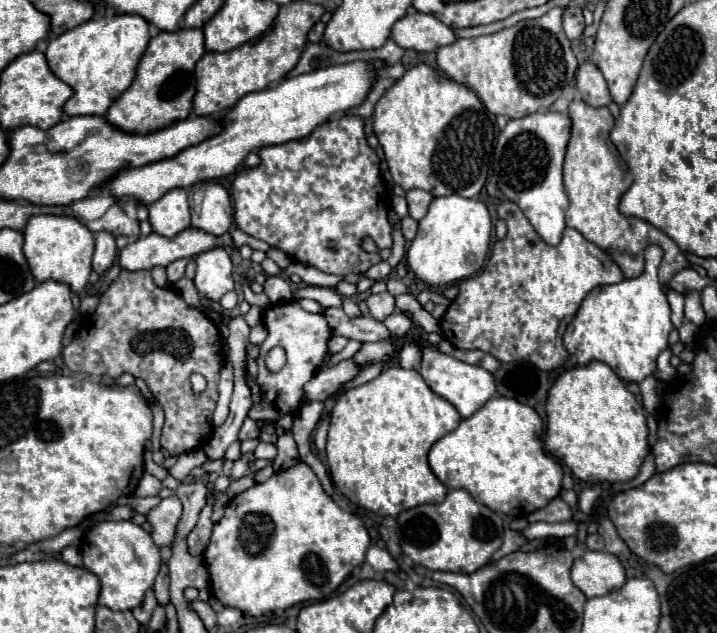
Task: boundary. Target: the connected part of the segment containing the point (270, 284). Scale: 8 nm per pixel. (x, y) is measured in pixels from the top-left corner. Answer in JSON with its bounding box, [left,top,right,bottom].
[264,276,292,304]

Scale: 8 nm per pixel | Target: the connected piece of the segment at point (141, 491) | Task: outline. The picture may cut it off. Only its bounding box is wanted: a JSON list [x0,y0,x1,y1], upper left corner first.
[134,474,162,496]

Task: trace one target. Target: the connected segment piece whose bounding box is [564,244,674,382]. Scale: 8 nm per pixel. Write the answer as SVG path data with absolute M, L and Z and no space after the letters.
M650 244L644 250L646 266L640 276L624 278L618 284L598 286L582 300L574 320L564 332L564 346L580 366L590 360L606 362L626 382L642 382L646 376L654 374L656 358L668 348L668 334L674 328L666 294L658 282L662 254L660 246Z

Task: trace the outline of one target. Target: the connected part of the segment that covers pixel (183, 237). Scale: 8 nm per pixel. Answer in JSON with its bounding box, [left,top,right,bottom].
[120,228,234,270]

